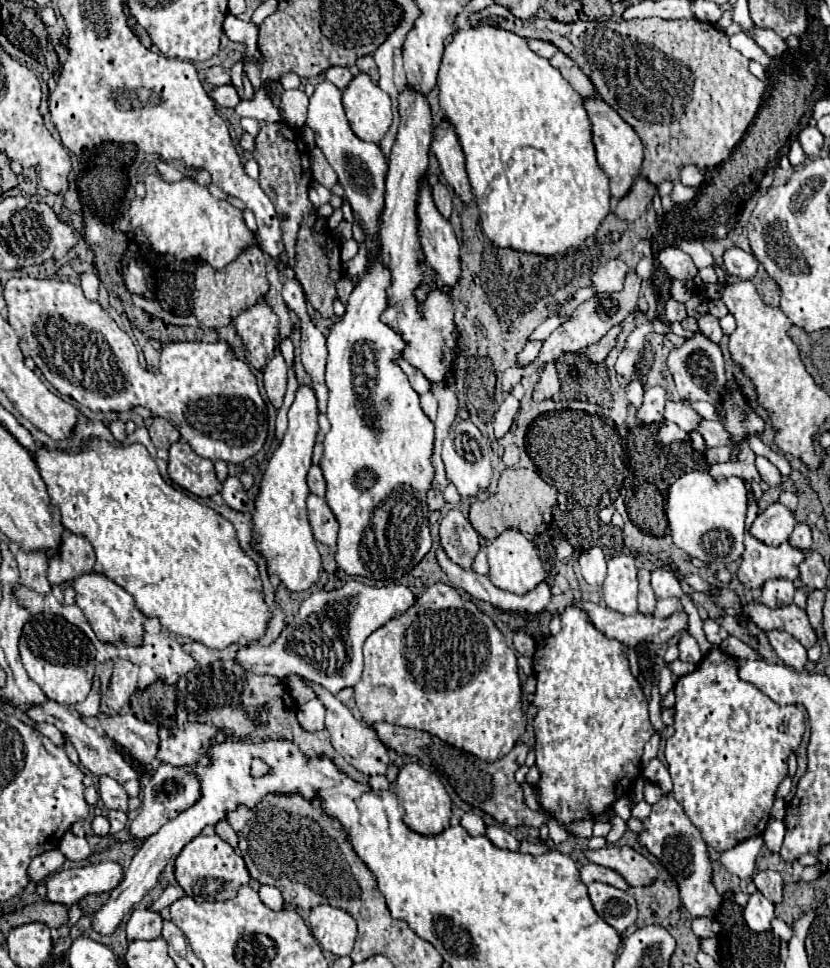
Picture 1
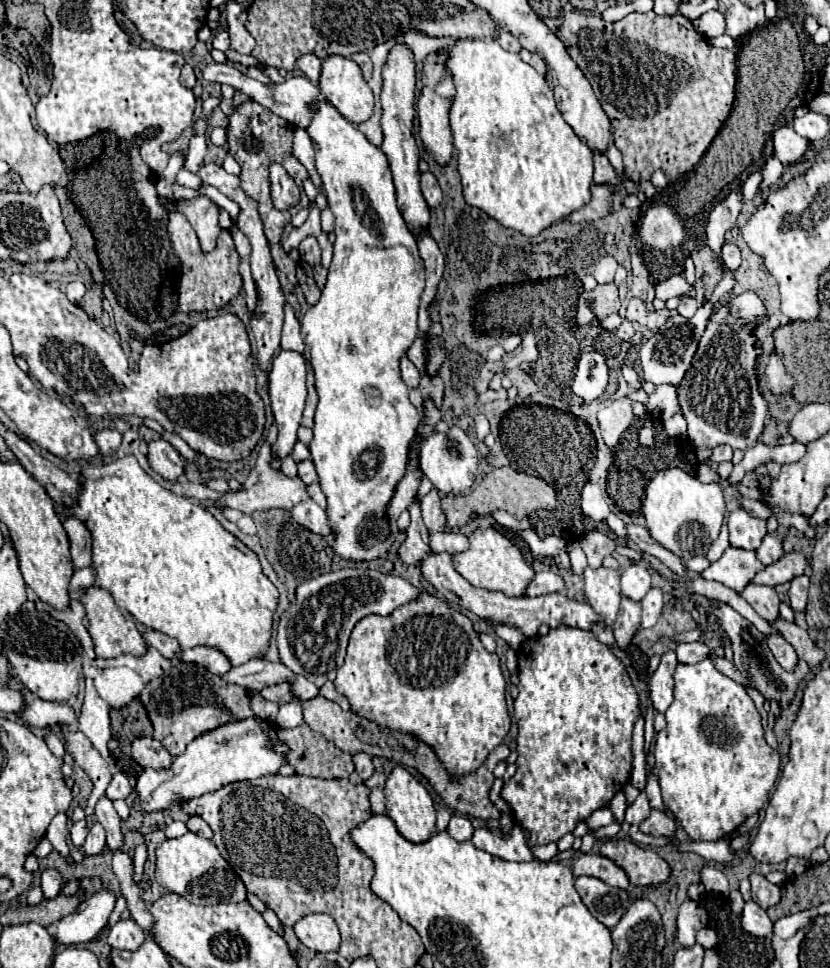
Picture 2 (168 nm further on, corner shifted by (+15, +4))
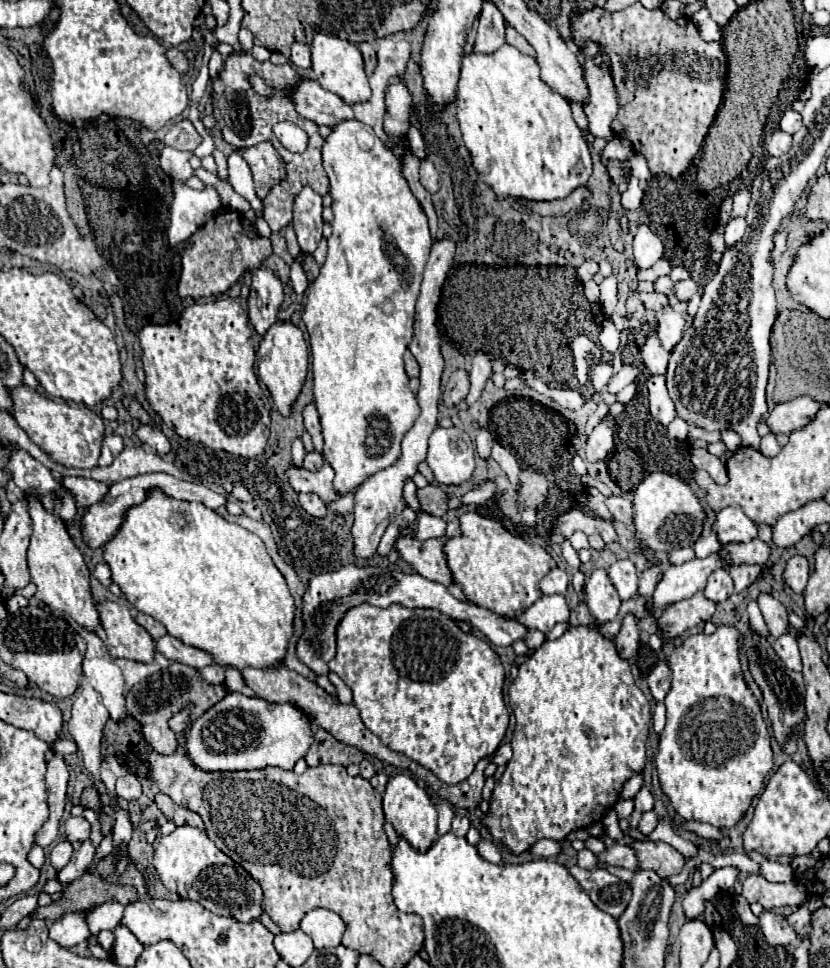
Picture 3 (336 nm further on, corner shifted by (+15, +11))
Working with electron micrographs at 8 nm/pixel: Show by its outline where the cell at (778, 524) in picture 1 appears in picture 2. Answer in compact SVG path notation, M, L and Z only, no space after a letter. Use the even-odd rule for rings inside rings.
M738 509L728 515L730 545L742 549L758 549L766 535L766 519L752 517L748 511Z

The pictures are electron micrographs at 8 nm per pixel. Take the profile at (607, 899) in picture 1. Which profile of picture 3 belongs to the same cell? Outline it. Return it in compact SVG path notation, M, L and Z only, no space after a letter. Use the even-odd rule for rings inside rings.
M570 866L568 872L578 880L578 884L600 910L612 914L614 918L618 918L626 910L632 892L630 884L622 882L618 876L610 874L604 868L582 870L578 866Z

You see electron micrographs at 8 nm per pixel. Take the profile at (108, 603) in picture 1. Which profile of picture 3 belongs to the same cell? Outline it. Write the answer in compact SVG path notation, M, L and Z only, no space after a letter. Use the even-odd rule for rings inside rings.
M104 602L98 606L98 614L108 636L106 646L112 658L126 658L144 664L154 660L154 640L140 624L136 624L128 606Z

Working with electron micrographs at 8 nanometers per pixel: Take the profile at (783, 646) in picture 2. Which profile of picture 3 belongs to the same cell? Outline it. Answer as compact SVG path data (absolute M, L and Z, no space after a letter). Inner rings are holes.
M784 634L778 640L774 640L774 650L780 656L780 660L790 668L800 672L802 670L802 662L800 662L800 652L798 652L798 642L796 636L792 634Z

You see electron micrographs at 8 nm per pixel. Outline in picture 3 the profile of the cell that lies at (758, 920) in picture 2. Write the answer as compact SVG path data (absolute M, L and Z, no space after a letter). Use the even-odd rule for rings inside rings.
M764 912L760 914L760 930L766 938L766 942L770 946L800 946L802 936L788 924L788 920L780 914L772 914L772 912Z

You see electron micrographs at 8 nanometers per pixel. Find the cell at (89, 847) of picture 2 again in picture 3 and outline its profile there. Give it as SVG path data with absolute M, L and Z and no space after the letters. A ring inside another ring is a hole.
M86 840L78 850L74 850L72 860L58 872L58 880L68 886L74 880L78 880L90 866L90 862L94 860L94 846L90 840Z

